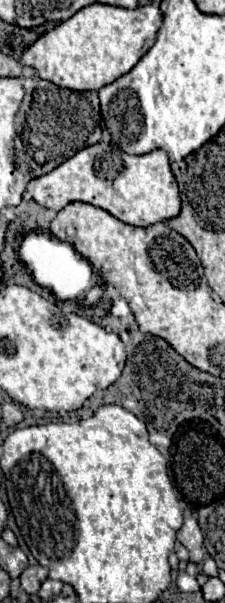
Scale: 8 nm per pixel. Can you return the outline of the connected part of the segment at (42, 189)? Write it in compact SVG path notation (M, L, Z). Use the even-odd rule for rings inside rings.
M100 142L80 150L60 164L60 168L48 172L48 176L30 180L28 192L40 206L56 212L70 202L86 202L110 212L126 224L140 228L148 228L156 222L168 222L180 214L180 190L164 150L130 156L116 144Z

